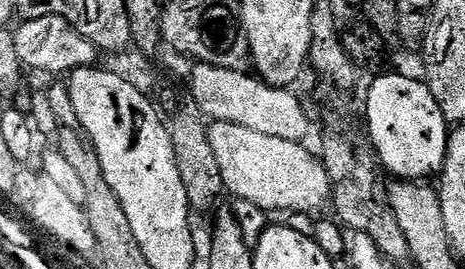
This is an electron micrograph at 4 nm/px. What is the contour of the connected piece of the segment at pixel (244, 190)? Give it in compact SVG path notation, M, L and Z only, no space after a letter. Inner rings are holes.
M212 121L207 132L228 195L236 194L241 201L263 210L292 210L295 214L307 214L330 203L329 176L322 161L316 155L314 158L303 142L277 140L277 136L264 136L253 128L228 122Z

